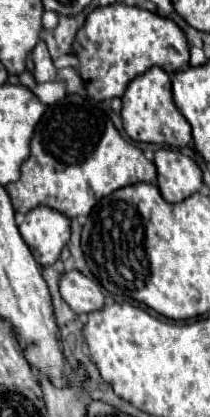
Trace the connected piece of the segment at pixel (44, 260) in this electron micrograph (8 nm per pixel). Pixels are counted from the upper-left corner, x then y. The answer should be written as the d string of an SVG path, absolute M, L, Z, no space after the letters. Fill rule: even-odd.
M38 205L26 213L24 223L20 225L20 235L34 259L46 267L60 257L62 247L68 243L70 219L52 207Z

